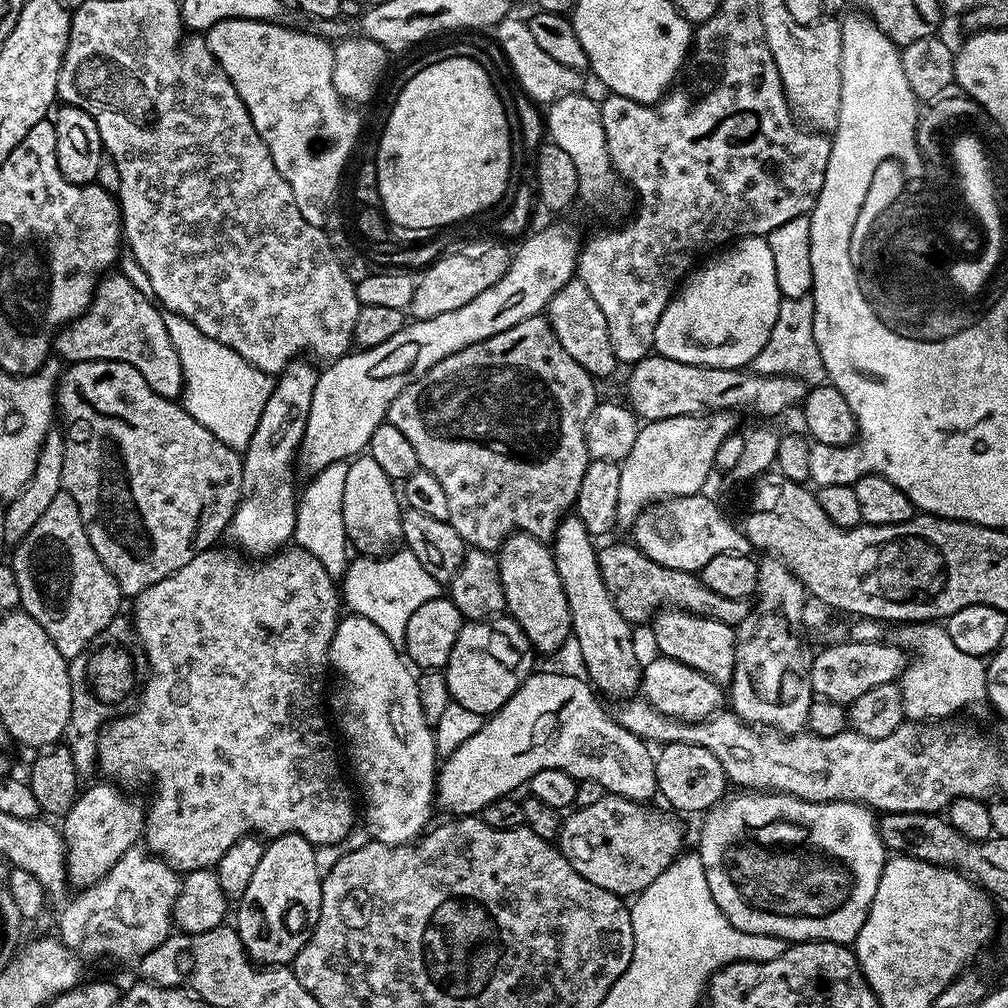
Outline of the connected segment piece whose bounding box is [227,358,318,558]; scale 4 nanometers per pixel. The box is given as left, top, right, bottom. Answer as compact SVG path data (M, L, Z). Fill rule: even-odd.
M297 358L293 360L292 363L287 364L283 372L279 373L279 375L275 377L272 386L272 393L270 394L270 398L268 399L268 405L262 410L262 418L258 422L258 426L254 430L254 434L250 438L250 442L243 449L242 452L242 459L244 461L244 494L241 499L240 505L236 507L236 513L234 514L234 518L228 524L227 535L229 537L232 536L233 542L237 544L237 546L235 545L237 549L252 548L253 554L251 553L251 555L256 558L267 558L273 555L273 553L275 554L279 552L281 548L285 547L286 542L291 541L288 539L290 539L291 536L293 539L294 536L294 493L297 491L295 480L296 476L298 477L298 472L294 465L297 463L297 449L300 447L300 444L303 441L303 433L306 430L308 407L311 400L314 398L315 382L318 375L317 369L312 369L311 366L307 364L307 362L309 363L307 359Z

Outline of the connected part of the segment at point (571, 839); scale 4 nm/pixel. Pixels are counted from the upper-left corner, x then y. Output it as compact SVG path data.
M606 794L591 806L569 811L560 826L560 853L586 882L602 886L602 890L610 890L621 898L635 897L685 851L684 828L675 820L677 817L671 811L659 812L648 807L652 806Z

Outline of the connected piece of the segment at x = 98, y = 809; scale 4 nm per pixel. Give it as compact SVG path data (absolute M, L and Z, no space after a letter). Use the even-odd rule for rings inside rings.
M103 782L104 784L92 784L88 789L77 795L72 809L62 817L62 835L66 845L66 876L76 886L87 886L97 882L112 869L114 862L126 854L126 850L137 847L144 830L144 818L146 815L145 805L123 796L121 789L115 783Z

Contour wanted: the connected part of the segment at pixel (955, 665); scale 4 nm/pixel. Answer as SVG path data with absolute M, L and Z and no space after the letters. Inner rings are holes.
M904 622L894 636L895 643L911 653L908 668L900 677L900 693L904 703L904 714L912 722L944 722L955 712L971 706L975 700L983 701L988 691L988 669L985 661L974 654L966 654L966 650L958 650L950 638L947 627L940 622Z

